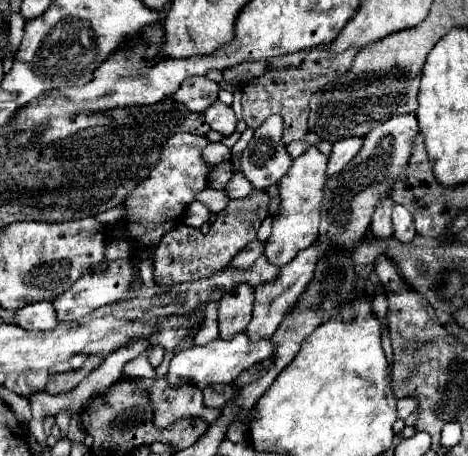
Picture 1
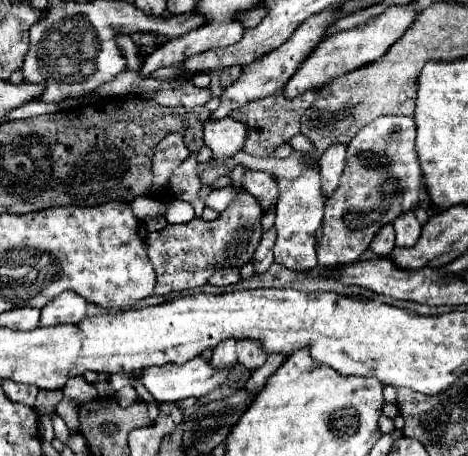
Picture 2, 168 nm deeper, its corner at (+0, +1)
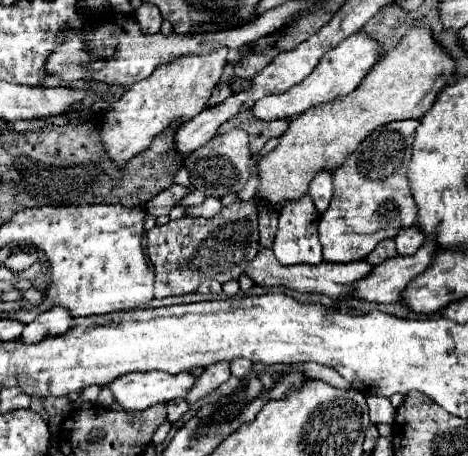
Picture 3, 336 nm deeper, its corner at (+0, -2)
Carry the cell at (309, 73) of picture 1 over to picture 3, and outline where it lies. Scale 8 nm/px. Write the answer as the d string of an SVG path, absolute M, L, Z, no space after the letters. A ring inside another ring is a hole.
M251 110L247 112L239 112L239 116L233 116L231 120L223 122L219 132L227 132L233 128L243 128L249 134L249 146L251 146L251 154L257 156L261 152L261 148L267 144L267 140L271 138L279 138L287 132L289 128L289 118L283 120L259 120L253 116Z

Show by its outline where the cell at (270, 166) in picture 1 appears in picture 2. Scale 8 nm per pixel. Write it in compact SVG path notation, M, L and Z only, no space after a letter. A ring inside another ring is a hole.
M245 171L243 189L259 201L263 213L267 213L277 201L277 181L269 173Z

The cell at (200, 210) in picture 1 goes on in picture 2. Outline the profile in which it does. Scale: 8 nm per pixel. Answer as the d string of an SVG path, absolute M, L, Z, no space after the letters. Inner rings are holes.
M223 187L223 189L215 189L215 191L211 191L209 193L209 197L205 199L205 205L207 207L211 207L213 211L217 211L217 213L221 213L229 203L231 203L231 199L235 197L235 189L233 187Z

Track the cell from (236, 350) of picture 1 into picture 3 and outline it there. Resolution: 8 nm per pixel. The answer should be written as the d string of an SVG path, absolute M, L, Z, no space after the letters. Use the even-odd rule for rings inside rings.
M133 372L131 376L113 380L109 388L125 410L145 410L153 404L185 398L195 380L197 378L191 372L181 372L179 376L167 376L165 372Z

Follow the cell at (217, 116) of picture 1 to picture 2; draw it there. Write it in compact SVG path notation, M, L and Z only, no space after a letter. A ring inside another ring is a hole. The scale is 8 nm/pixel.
M225 117L219 121L207 121L203 133L203 141L213 153L209 167L221 167L227 159L243 149L247 129L243 123Z

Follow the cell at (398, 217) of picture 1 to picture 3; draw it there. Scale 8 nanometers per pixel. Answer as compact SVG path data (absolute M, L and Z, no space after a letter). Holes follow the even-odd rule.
M411 226L411 228L403 228L397 236L395 236L395 244L397 244L397 252L407 256L407 254L415 254L417 248L423 244L425 234L421 232L421 228Z

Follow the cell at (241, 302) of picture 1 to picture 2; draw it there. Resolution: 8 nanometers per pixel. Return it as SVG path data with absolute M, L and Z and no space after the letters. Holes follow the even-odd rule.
M223 341L221 345L217 345L213 349L211 365L215 365L217 369L229 369L235 363L237 363L237 357L235 357L235 341Z

